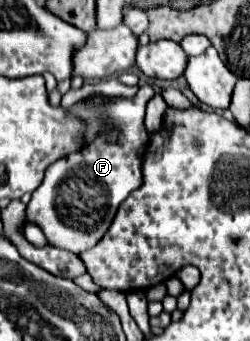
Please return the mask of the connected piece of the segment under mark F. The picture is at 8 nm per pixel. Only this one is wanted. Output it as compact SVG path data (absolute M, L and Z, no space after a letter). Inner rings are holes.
M143 85L133 99L111 99L107 105L109 127L99 133L85 151L63 157L47 167L41 187L33 191L25 209L25 223L39 225L53 247L63 247L75 255L91 249L97 239L107 233L121 201L125 201L133 189L141 187L141 155L147 141L143 117L145 105L153 95L153 87Z

